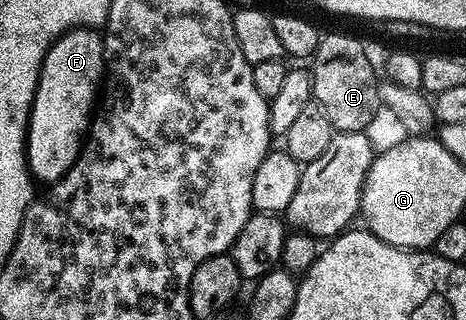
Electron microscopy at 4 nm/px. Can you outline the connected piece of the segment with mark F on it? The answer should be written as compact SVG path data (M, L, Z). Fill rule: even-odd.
M90 27L71 29L54 42L42 61L26 131L26 164L35 182L60 180L82 150L104 77L102 37L94 33Z

